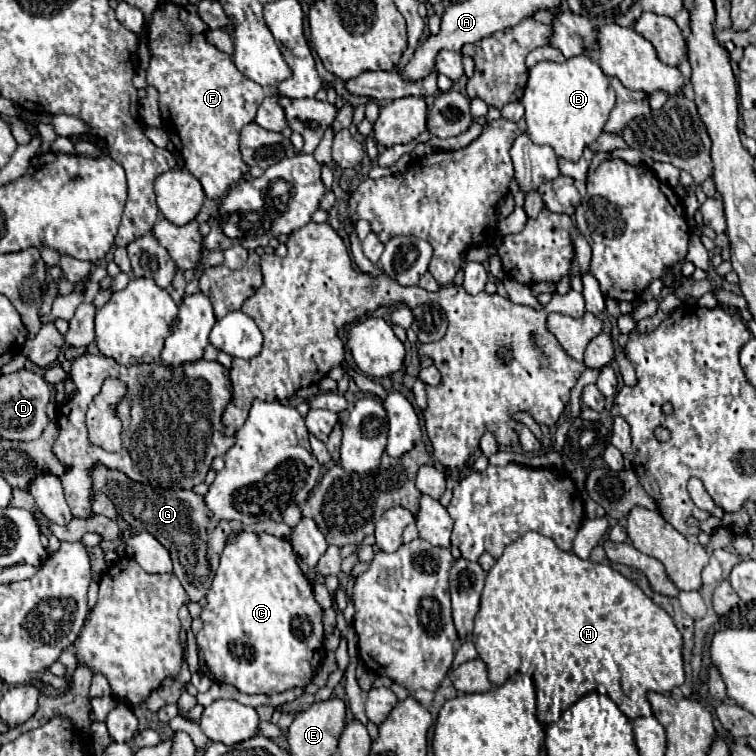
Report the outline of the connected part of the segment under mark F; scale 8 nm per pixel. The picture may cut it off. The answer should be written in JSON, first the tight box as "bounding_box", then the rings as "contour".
{"bounding_box":[146,3,268,199],"contour":[[[164,3],[164,5],[156,7],[154,17],[148,23],[148,31],[150,31],[148,45],[152,51],[152,59],[150,59],[150,67],[146,73],[146,81],[148,81],[148,85],[156,87],[160,93],[162,127],[168,133],[168,137],[172,139],[174,147],[180,151],[180,155],[186,163],[186,169],[202,183],[206,197],[218,199],[234,183],[238,183],[240,177],[248,171],[246,163],[242,163],[242,157],[240,157],[238,131],[254,119],[256,109],[268,91],[264,91],[264,87],[260,87],[258,83],[246,79],[234,67],[230,55],[226,55],[226,53],[218,51],[216,47],[212,47],[210,43],[206,43],[204,33],[208,31],[208,27],[202,23],[202,19],[198,15],[188,13],[180,5]]]}

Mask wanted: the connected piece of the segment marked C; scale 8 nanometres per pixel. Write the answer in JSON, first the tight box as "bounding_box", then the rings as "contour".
{"bounding_box":[196,531,324,695],"contour":[[[238,531],[236,541],[224,547],[206,601],[200,615],[204,627],[196,635],[196,641],[216,681],[228,683],[248,695],[276,695],[292,687],[304,687],[312,681],[324,651],[320,649],[324,641],[322,607],[314,599],[310,581],[298,567],[288,539],[270,533]]]}

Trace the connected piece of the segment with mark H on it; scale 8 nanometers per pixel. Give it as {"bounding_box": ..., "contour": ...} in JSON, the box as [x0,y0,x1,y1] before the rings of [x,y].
{"bounding_box":[472,533,684,725],"contour":[[[526,533],[524,537],[520,537],[518,541],[514,541],[512,545],[508,545],[502,553],[502,557],[496,561],[496,565],[488,571],[486,575],[486,585],[482,591],[482,599],[480,599],[480,609],[474,617],[474,631],[472,631],[472,641],[476,645],[478,657],[486,663],[488,667],[488,679],[494,685],[502,685],[506,683],[506,679],[514,673],[523,673],[532,675],[534,679],[534,687],[536,687],[536,699],[538,699],[538,721],[544,725],[550,725],[554,721],[560,719],[562,711],[566,711],[570,705],[574,705],[580,697],[596,691],[602,695],[608,695],[618,709],[630,717],[648,717],[652,715],[652,709],[648,705],[646,693],[648,691],[656,691],[656,693],[670,693],[674,687],[684,683],[684,667],[682,667],[682,635],[676,629],[674,621],[670,619],[670,615],[658,607],[656,603],[652,603],[650,597],[646,597],[642,593],[640,587],[636,587],[632,581],[628,581],[626,577],[622,577],[618,571],[614,571],[610,565],[604,563],[592,563],[592,561],[584,561],[578,555],[574,555],[572,551],[562,551],[556,547],[556,543],[540,533]]]}

